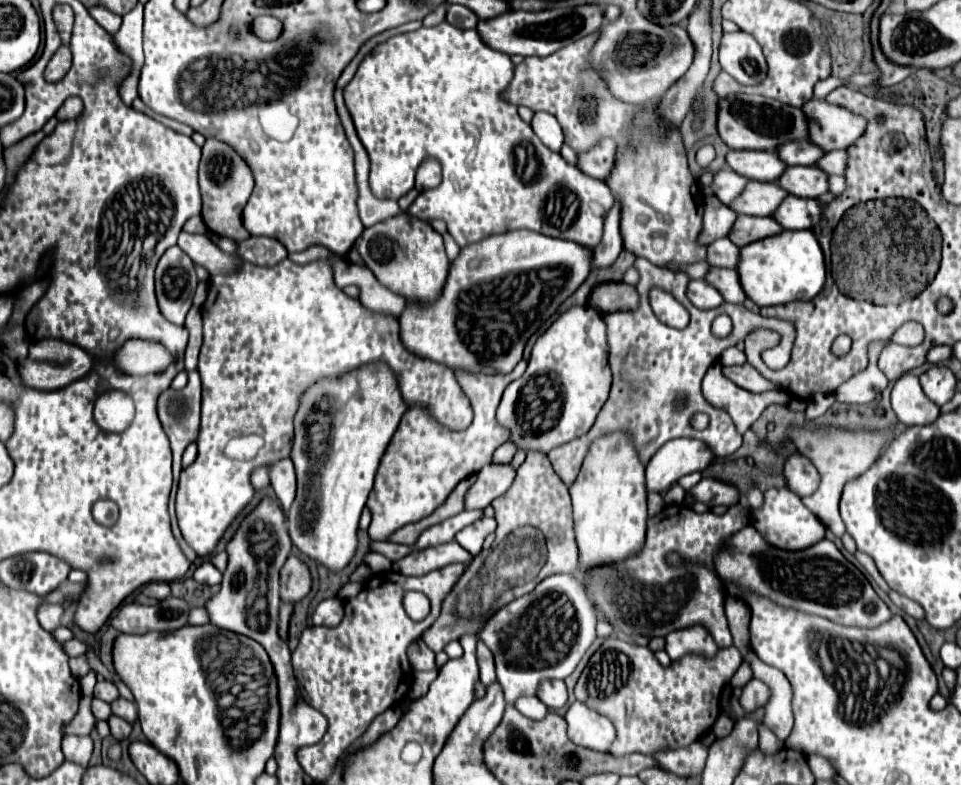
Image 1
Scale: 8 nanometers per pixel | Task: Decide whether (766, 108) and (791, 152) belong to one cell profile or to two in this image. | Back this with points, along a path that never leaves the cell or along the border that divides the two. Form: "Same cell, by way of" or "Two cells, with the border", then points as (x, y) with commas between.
Two cells, with the border (775, 151), (779, 148), (779, 146), (783, 146), (783, 144), (786, 144), (787, 142), (809, 140)

